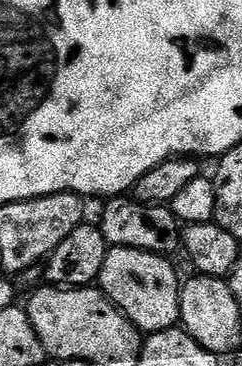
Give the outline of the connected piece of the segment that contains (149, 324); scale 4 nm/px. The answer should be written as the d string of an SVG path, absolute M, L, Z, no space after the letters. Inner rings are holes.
M111 247L105 257L105 265L101 265L101 273L97 280L98 290L106 295L107 300L113 304L133 326L140 332L167 331L179 323L179 289L181 278L175 272L172 260L165 255L158 255L152 251L129 249L128 247Z

